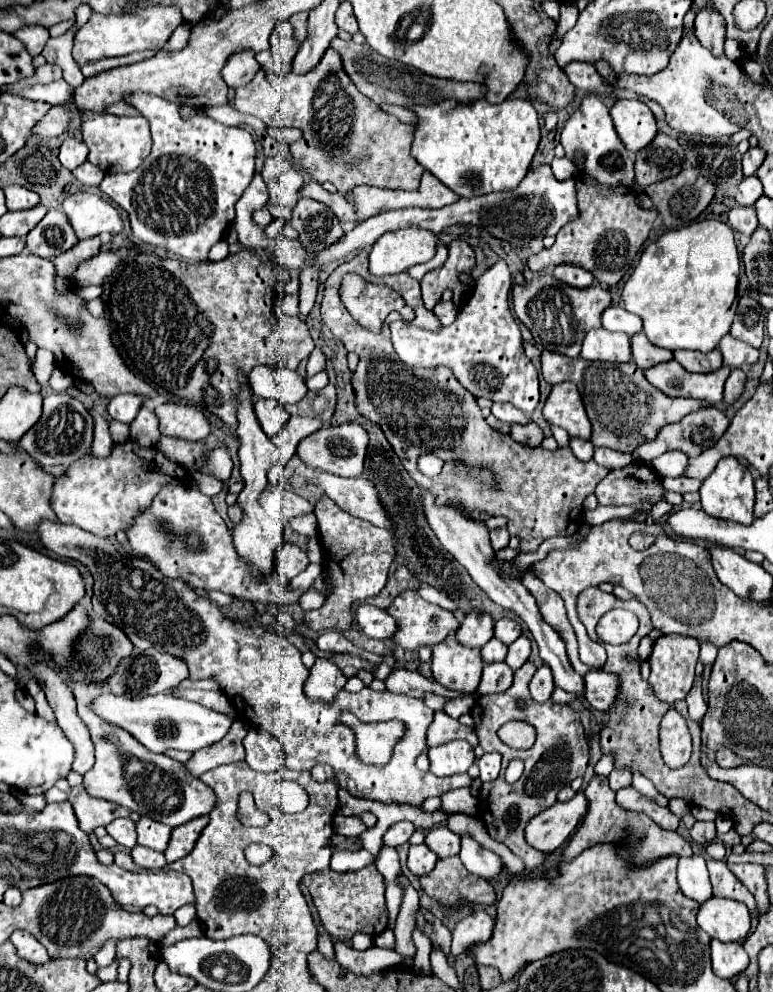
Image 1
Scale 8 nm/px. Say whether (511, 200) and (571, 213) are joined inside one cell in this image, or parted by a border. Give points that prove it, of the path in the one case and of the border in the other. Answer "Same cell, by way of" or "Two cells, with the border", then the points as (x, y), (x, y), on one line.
Same cell, by way of (546, 184), (552, 191), (562, 202)

